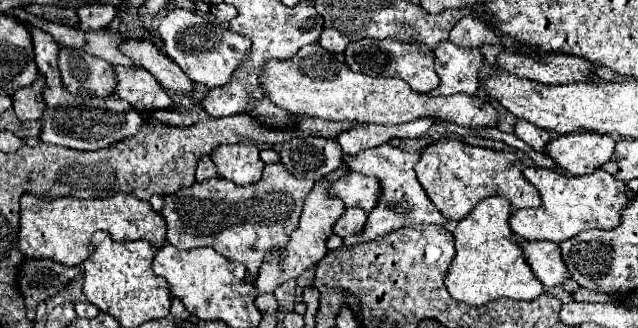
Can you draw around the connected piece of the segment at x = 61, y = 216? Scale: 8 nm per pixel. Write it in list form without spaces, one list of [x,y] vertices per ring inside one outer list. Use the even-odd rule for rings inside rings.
[[[24,194],[20,198],[20,254],[26,258],[52,258],[66,266],[80,266],[90,254],[90,236],[96,230],[110,232],[112,240],[148,240],[156,248],[166,244],[166,224],[162,214],[154,212],[148,202],[134,196],[116,194],[110,198],[80,200],[72,196],[62,198],[38,198],[34,194]]]

